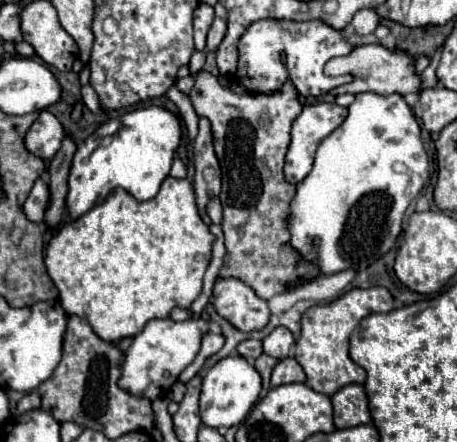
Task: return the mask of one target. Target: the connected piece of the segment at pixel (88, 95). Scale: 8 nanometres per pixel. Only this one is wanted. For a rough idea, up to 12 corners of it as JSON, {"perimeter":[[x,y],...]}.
{"perimeter":[[82,86],[82,100],[92,112],[100,112],[100,102],[92,86]]}

